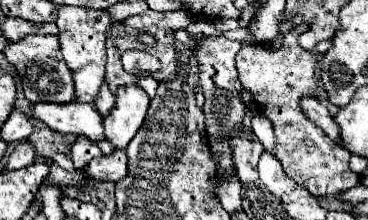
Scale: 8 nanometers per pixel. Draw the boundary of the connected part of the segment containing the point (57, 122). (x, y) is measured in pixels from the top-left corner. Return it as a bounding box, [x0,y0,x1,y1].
[33,102,103,140]

